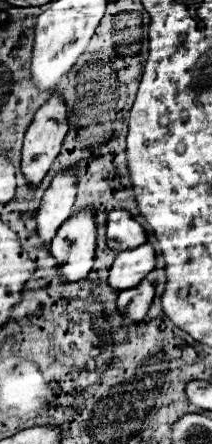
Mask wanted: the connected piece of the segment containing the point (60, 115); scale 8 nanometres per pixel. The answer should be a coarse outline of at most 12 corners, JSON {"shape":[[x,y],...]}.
{"shape":[[51,95],[25,133],[21,169],[31,187],[47,175],[69,131]]}

